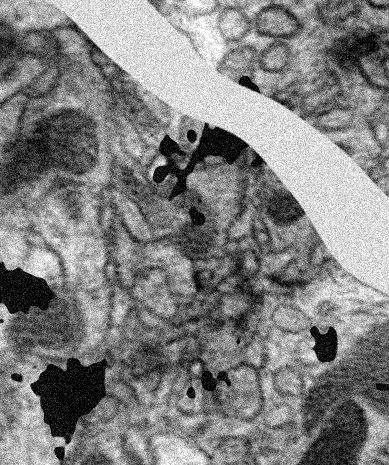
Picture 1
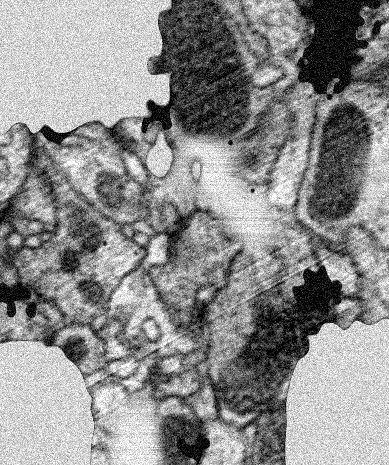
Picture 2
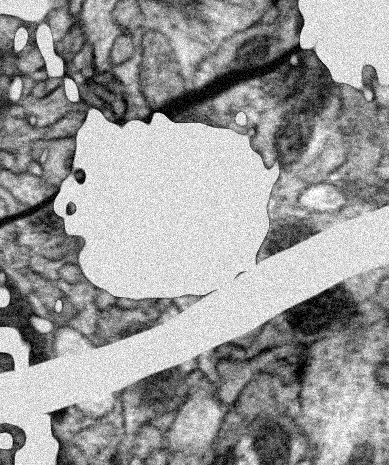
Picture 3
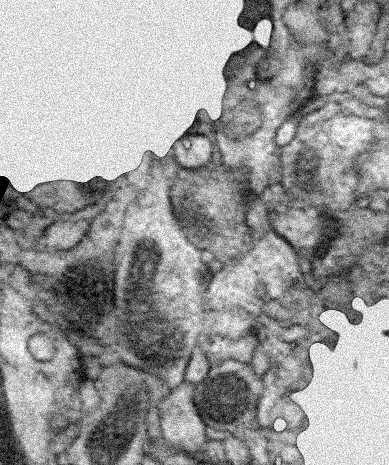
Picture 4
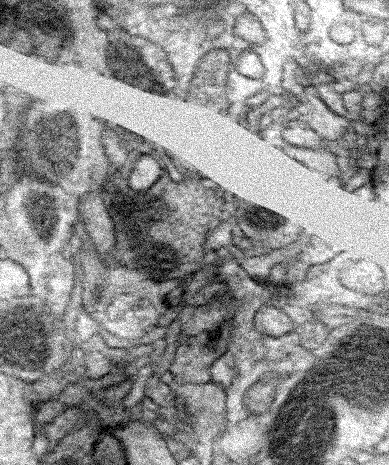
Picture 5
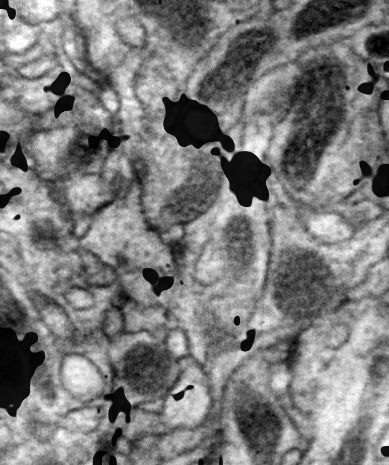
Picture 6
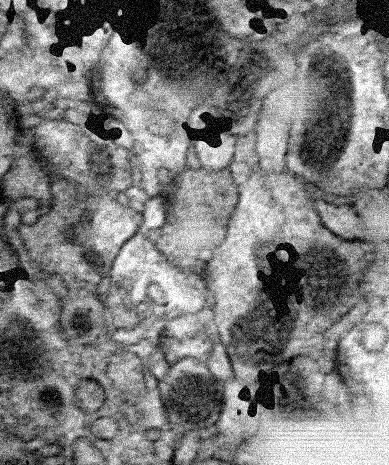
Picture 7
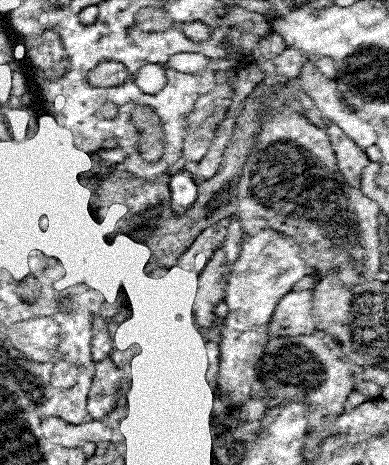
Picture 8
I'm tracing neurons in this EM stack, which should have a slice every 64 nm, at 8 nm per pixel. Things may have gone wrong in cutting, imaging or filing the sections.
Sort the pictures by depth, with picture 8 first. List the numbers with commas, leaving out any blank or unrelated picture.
8, 1, 5, 3, 6, 4, 7, 2

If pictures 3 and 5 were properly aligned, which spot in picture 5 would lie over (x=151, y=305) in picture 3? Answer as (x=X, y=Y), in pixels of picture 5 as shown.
(x=175, y=376)

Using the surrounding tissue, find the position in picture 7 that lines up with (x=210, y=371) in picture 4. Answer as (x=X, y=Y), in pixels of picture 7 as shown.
(x=207, y=370)

